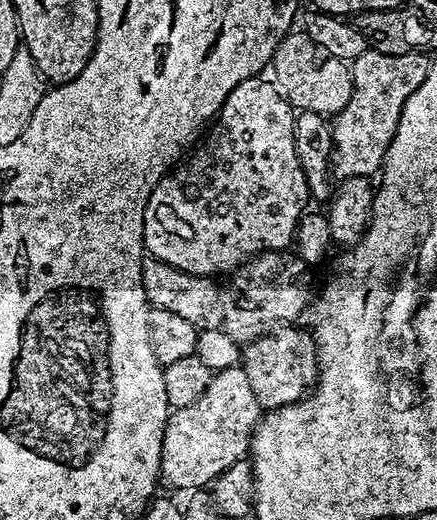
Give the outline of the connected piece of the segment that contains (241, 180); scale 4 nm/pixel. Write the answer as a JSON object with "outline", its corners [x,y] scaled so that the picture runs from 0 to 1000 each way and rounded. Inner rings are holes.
{"outline":[[[579,144],[545,160],[460,269],[348,362],[327,417],[336,488],[419,523],[492,535],[494,525],[529,527],[588,487],[657,481],[691,408],[682,363],[691,340],[673,290],[675,219],[616,150]]]}

